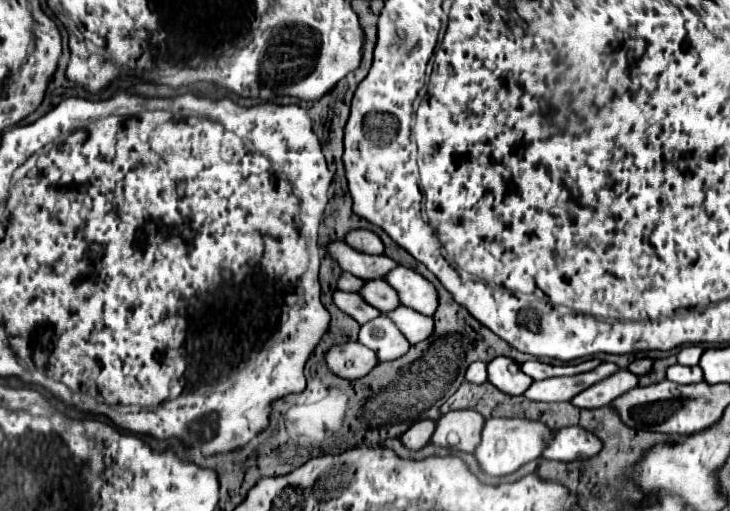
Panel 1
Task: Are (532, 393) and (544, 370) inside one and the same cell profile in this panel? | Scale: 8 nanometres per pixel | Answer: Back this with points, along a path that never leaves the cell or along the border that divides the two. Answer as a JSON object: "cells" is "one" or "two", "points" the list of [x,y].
{"cells":"two","points":[[533,380],[549,379],[559,376],[579,375],[580,373],[585,373],[591,371],[592,369],[595,369],[601,362]]}

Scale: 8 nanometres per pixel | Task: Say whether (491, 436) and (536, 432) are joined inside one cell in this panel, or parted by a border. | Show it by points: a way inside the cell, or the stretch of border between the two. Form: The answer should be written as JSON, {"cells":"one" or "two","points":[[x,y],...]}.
{"cells":"one","points":[[513,435]]}

